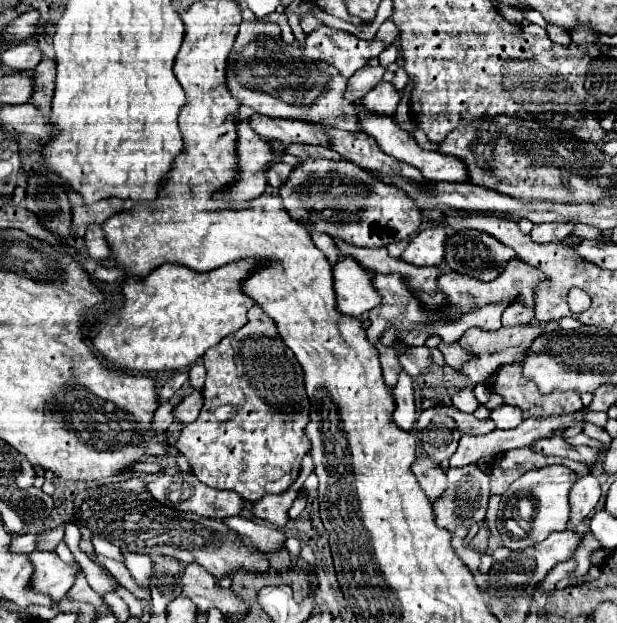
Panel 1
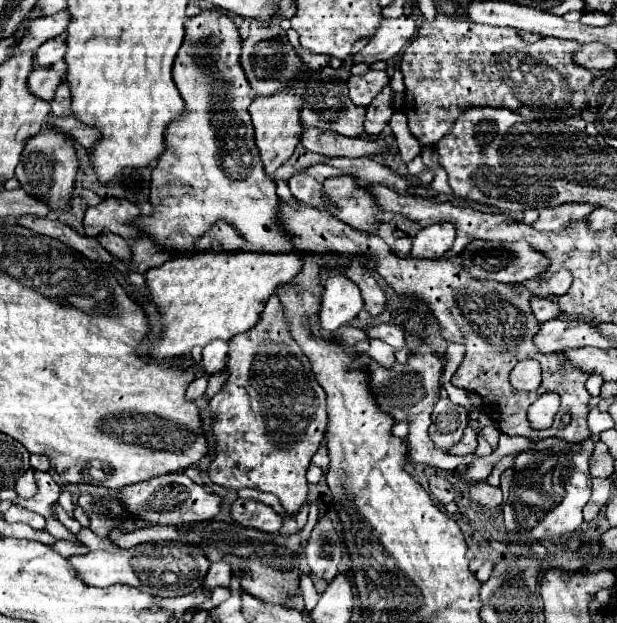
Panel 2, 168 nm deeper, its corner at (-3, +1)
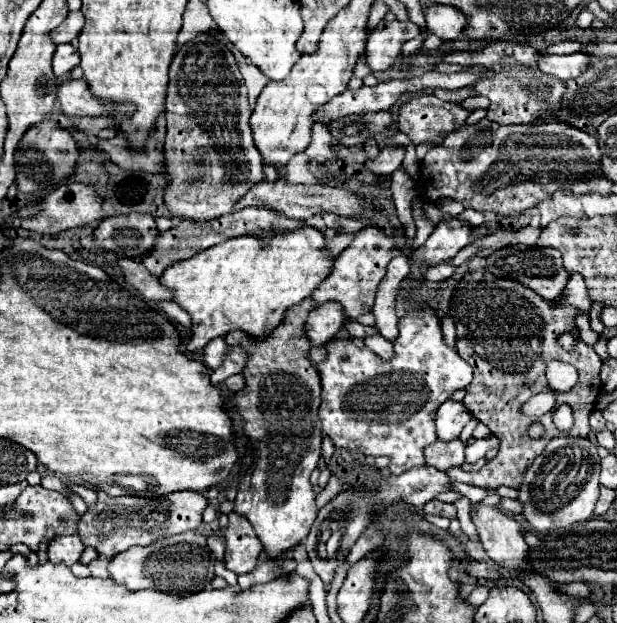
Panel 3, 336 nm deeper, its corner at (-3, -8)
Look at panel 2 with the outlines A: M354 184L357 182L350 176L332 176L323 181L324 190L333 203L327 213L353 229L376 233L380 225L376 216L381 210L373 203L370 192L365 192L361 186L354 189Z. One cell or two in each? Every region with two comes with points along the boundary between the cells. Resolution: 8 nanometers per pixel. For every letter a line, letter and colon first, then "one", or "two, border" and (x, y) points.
A: one

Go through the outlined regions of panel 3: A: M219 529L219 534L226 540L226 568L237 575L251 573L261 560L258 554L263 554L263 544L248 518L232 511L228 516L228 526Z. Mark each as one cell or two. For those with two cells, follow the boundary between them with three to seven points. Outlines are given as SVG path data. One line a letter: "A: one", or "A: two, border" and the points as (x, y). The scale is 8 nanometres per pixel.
A: one

